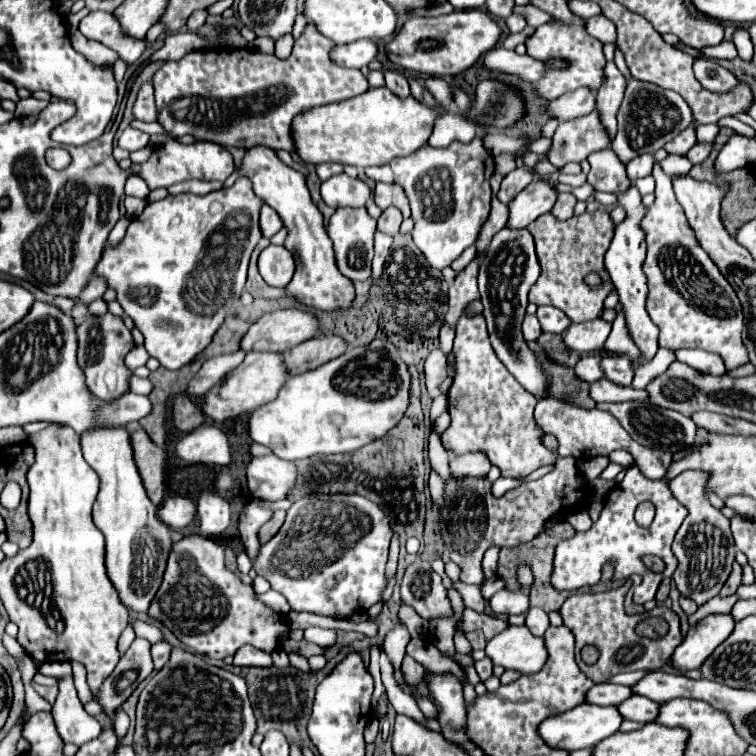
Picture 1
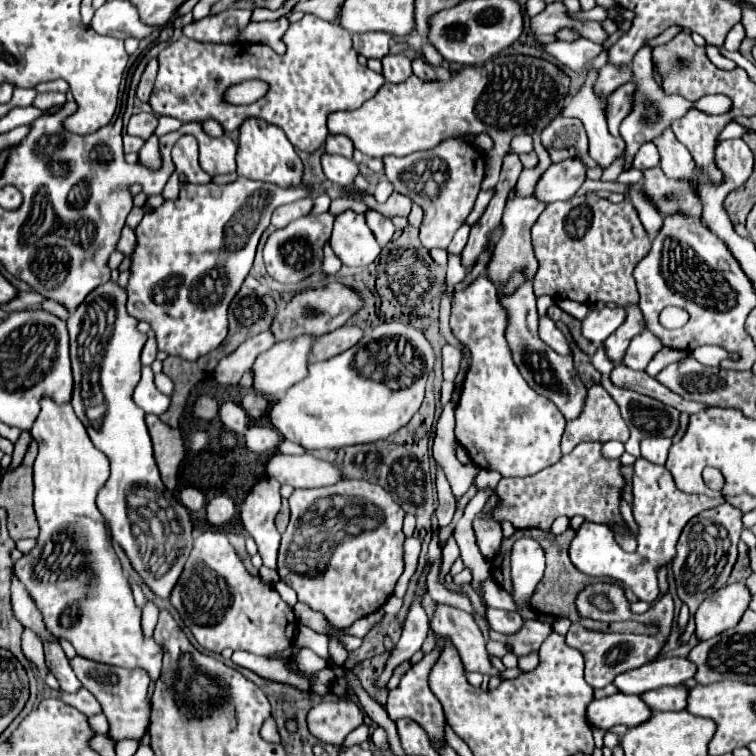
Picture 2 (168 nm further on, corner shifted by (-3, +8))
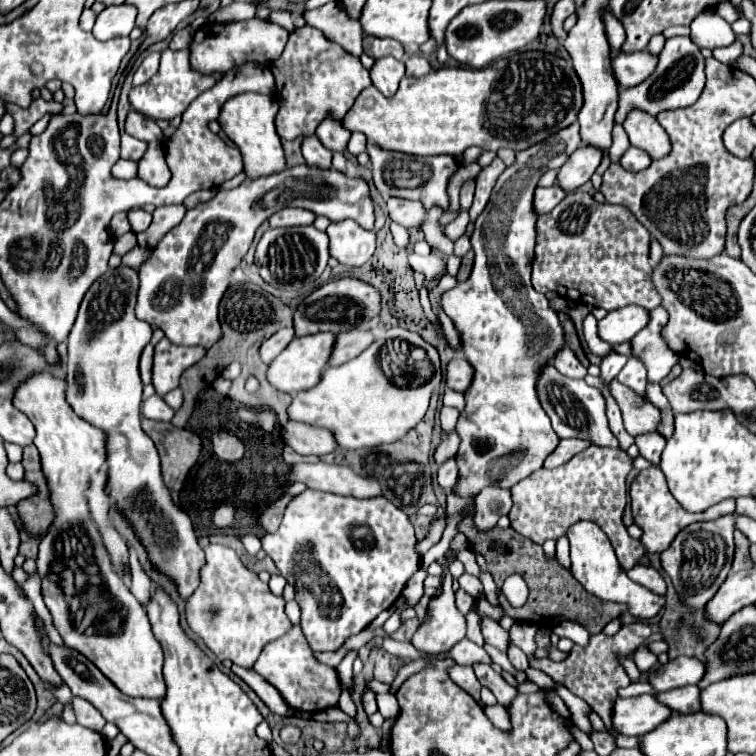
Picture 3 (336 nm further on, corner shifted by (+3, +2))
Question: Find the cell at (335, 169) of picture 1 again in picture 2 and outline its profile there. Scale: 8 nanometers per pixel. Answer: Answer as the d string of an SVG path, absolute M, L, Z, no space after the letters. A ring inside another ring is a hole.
M328 136L324 148L326 148L326 152L340 154L344 158L352 158L352 150L354 150L354 146L350 144L348 136Z

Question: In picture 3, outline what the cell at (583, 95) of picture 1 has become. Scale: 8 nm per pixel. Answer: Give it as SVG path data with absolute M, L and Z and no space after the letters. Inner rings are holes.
M620 52L612 60L612 72L620 88L630 88L644 82L654 68L656 56L650 56L648 52L632 52L632 54Z

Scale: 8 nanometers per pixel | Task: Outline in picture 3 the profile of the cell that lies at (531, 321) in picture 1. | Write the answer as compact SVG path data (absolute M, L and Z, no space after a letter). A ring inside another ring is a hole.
M564 346L562 350L556 352L556 356L552 358L552 364L564 376L570 376L570 378L584 378L586 376L586 368L578 362L578 358L574 356L574 352L568 346Z

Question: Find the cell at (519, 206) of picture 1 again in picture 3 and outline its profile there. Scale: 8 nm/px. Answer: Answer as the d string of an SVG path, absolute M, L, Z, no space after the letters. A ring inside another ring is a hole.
M580 146L558 170L556 186L560 186L568 194L578 190L596 172L600 160L602 160L600 150L592 150L592 146Z

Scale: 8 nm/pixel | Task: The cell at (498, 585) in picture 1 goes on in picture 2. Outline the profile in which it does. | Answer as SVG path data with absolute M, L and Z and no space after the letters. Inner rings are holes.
M430 652L414 668L410 668L404 674L400 684L394 690L390 690L390 694L388 694L386 712L388 712L390 720L394 720L394 722L400 720L400 718L412 718L414 722L418 722L426 730L426 734L428 734L428 738L432 742L432 748L438 752L440 750L440 742L444 742L446 720L444 720L444 712L442 712L442 706L440 706L438 698L428 688L428 672L430 672L434 660L436 660L436 652Z

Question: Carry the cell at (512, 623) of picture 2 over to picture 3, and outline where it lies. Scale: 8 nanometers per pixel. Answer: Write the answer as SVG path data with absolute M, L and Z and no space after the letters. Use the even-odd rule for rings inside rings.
M508 642L506 654L508 654L508 660L512 662L514 668L518 668L518 670L526 670L528 668L528 656L522 650L518 650L518 646L512 646L512 642Z

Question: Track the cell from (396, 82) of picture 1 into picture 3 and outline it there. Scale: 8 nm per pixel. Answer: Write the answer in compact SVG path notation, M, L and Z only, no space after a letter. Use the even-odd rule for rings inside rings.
M392 56L376 60L376 64L370 70L370 78L372 78L374 86L384 96L394 96L396 94L402 76L404 76L404 62L396 60Z

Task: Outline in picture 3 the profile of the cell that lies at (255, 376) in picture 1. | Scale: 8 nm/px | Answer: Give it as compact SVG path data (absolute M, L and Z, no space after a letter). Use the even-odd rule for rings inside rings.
M312 334L312 336L304 336L304 338L294 338L280 354L278 358L274 358L268 364L266 370L266 378L268 382L286 394L296 394L298 390L308 390L312 386L318 384L322 370L326 368L326 360L328 360L328 350L332 350L332 342L334 342L336 334Z

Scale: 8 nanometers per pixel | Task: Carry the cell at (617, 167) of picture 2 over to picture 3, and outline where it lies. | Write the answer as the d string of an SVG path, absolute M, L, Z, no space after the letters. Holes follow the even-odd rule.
M614 126L614 132L612 132L612 146L608 150L608 156L610 156L610 162L612 164L618 164L622 154L630 148L630 142L628 142L628 136L624 132L622 126Z

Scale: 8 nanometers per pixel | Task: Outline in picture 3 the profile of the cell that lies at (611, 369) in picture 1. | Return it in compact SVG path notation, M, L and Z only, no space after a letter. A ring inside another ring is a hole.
M658 306L648 314L650 314L648 326L642 328L630 340L630 346L632 346L632 356L642 360L642 364L646 366L648 382L660 382L678 362L678 356L672 354L672 350L668 350L668 346L664 346L664 340L660 338L660 326L668 322L668 312Z

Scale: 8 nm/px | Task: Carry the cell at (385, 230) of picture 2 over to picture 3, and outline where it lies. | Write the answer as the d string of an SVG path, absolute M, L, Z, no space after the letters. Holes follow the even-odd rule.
M294 166L284 174L244 180L238 188L220 190L212 200L186 210L184 220L166 232L152 248L148 260L138 268L140 286L136 316L162 328L172 344L202 346L210 350L222 338L218 306L230 286L232 272L244 260L260 224L288 206L306 208L334 222L352 218L362 228L374 230L374 206L368 184L362 178L348 178L336 170Z

